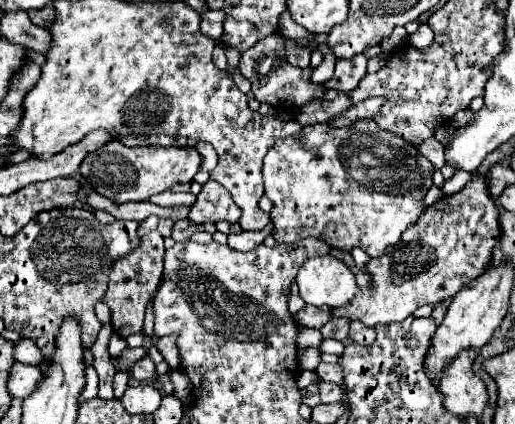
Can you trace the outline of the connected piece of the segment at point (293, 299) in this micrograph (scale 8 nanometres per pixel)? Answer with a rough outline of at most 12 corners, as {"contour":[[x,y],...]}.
{"contour":[[294,281],[290,288],[288,307],[295,318],[305,302],[300,297],[298,286]]}

